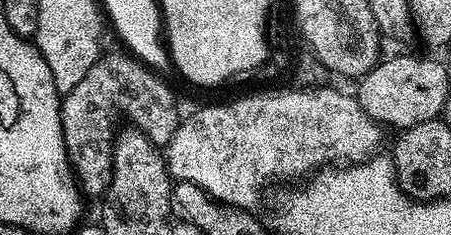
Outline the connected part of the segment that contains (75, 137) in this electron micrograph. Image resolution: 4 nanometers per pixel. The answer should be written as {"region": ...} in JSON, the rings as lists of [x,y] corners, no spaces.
{"region":[[[101,53],[90,68],[90,72],[82,76],[81,82],[69,94],[63,95],[60,104],[60,127],[64,133],[64,142],[68,146],[68,155],[74,172],[83,189],[87,193],[89,190],[96,196],[103,195],[112,179],[112,153],[114,135],[117,133],[116,117],[119,114],[124,118],[129,118],[133,122],[131,125],[144,134],[157,148],[167,147],[182,121],[182,113],[180,114],[179,108],[176,107],[176,98],[172,95],[171,88],[164,83],[165,79],[155,70],[145,66],[139,58],[133,57],[131,53],[123,53]]]}

